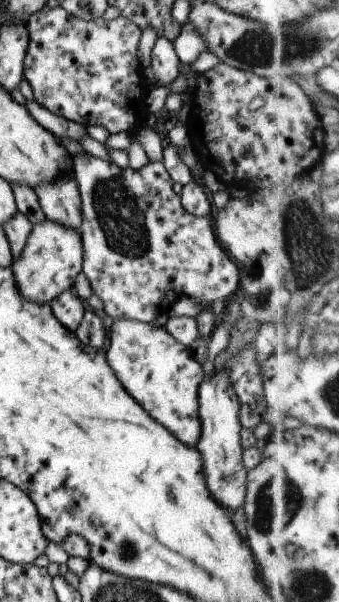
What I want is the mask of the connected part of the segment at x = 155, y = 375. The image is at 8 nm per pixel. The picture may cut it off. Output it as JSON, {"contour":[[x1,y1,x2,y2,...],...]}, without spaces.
{"contour":[[129,319,114,320,110,334,110,348,106,352,108,365,112,367,112,371,124,385,124,389,132,395,134,401,138,401,138,405,154,421,164,425,174,437,178,438,178,441,182,441,184,445,196,447,200,441,200,429,202,429,198,403,199,388,205,373,194,357,192,348,182,345,166,331,165,327,155,328,153,325]]}

